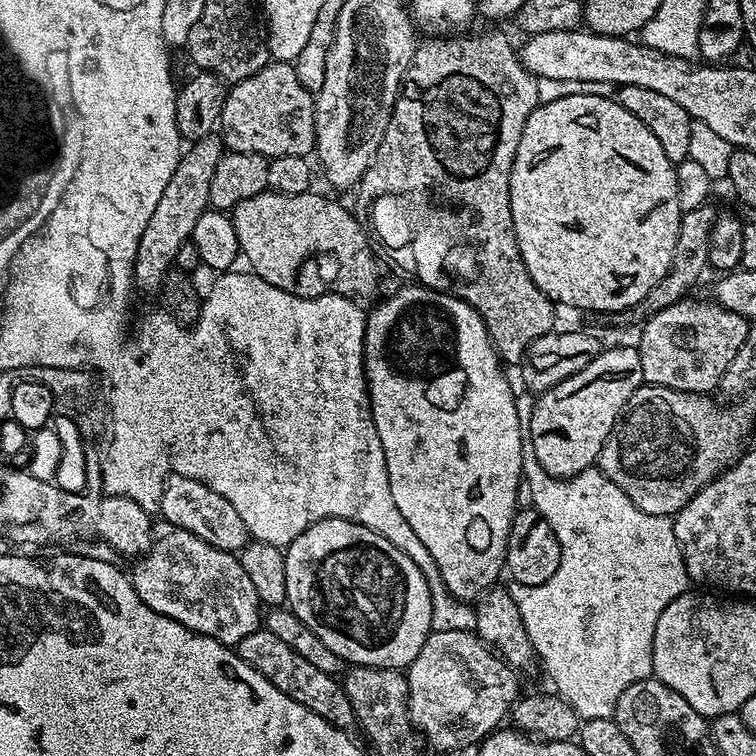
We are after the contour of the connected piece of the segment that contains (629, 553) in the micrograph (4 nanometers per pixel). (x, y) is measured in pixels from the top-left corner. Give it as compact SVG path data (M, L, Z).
M528 454L524 457L522 480L526 492L532 495L531 507L550 522L550 530L558 538L560 565L551 578L538 586L511 585L518 614L522 614L533 653L544 663L556 687L553 689L567 700L581 721L613 719L618 698L622 698L625 690L634 686L634 682L652 676L654 626L658 626L662 610L690 588L688 570L674 534L673 517L638 510L628 495L596 466L576 476L551 476L536 456Z

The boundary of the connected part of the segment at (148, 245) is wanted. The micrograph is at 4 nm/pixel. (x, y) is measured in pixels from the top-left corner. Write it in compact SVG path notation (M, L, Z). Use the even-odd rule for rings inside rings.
M219 135L204 136L191 145L192 149L181 155L177 169L174 170L170 182L166 182L166 190L162 190L162 198L158 198L158 206L150 214L150 222L146 222L146 230L142 230L142 238L136 247L136 270L134 284L144 292L155 293L160 283L169 275L173 267L172 259L178 254L178 246L191 237L194 222L209 211L210 178L214 178L214 170L222 155L222 140Z

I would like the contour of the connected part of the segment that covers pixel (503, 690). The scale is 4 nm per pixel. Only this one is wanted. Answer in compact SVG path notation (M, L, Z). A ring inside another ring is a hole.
M442 630L426 638L418 658L406 669L408 678L408 714L421 737L432 748L440 752L452 752L477 745L485 736L496 730L509 715L510 706L515 704L522 689L516 681L517 673L511 664L500 659L475 632Z

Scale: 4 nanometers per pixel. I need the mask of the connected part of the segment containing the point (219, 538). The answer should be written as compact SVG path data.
M169 476L164 483L162 498L160 499L159 515L165 520L169 520L174 526L182 526L182 530L190 530L198 538L210 542L223 552L239 554L249 542L249 534L246 530L246 522L242 522L242 517L222 494L214 494L210 486L202 486L194 478L185 476Z

